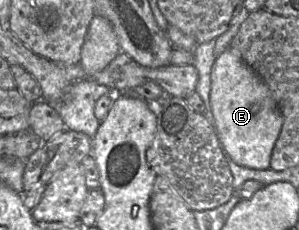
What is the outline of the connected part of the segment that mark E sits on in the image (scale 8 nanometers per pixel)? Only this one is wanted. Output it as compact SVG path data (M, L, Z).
M228 47L215 59L211 69L209 101L224 152L240 166L269 169L283 116L270 88L245 64L236 49Z

